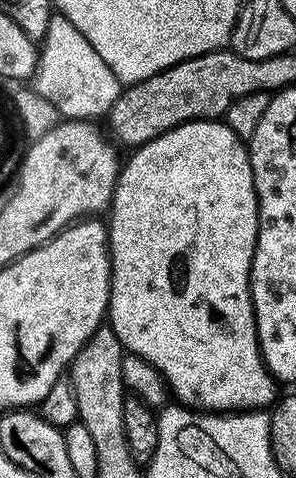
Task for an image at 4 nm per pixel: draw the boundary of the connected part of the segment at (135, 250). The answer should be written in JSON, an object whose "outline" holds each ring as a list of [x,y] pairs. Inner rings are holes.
{"outline":[[[201,119],[198,123],[184,123],[172,127],[167,133],[136,148],[130,155],[133,156],[129,160],[127,158],[124,160],[121,173],[117,177],[117,188],[113,190],[113,201],[108,212],[109,219],[107,218],[110,259],[108,326],[113,328],[115,337],[119,337],[122,348],[128,354],[143,357],[143,361],[151,361],[151,365],[155,365],[155,369],[169,386],[172,398],[180,406],[206,413],[244,413],[268,408],[278,398],[279,384],[265,368],[257,340],[255,313],[251,309],[246,310],[245,315],[237,312],[241,299],[243,301],[249,299],[249,274],[257,240],[257,194],[251,173],[248,146],[225,122]],[[237,367],[254,367],[257,375],[251,376],[240,387],[237,384]]]}

